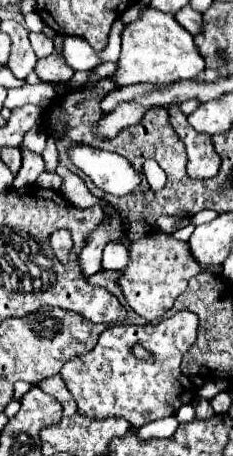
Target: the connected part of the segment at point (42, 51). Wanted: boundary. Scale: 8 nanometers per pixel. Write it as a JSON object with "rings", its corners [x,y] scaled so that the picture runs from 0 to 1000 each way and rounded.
{"rings":[[[129,70],[124,86],[133,101],[159,127],[189,127],[210,123],[232,112],[227,90],[197,81],[185,72]]]}

